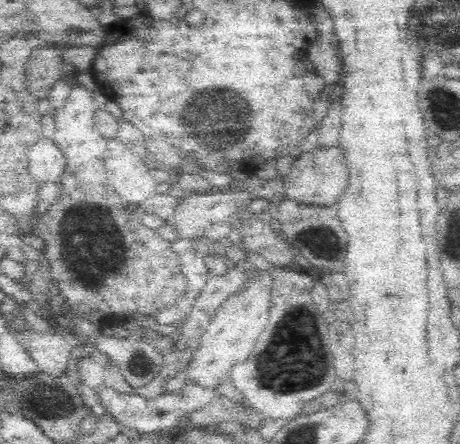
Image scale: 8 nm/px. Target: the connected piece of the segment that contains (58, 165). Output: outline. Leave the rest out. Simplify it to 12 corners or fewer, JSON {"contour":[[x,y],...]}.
{"contour":[[50,134],[27,152],[40,182],[57,182],[68,159]]}

